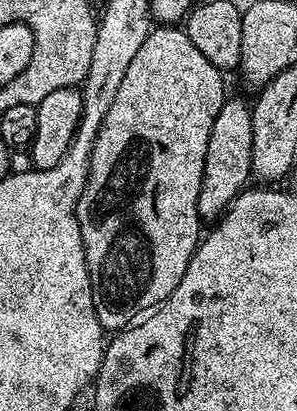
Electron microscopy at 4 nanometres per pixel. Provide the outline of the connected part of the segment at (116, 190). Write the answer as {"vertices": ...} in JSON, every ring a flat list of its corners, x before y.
{"vertices":[[177,25,154,26,143,41,143,45,139,45,139,53,131,57,127,74,123,76,123,81,115,92,115,99,107,109,107,117,103,117,101,128,95,137,89,162,89,176,77,202,79,233,83,237,83,253,91,281,91,301,95,305,95,317,99,317,101,326,106,332,116,333,130,326,138,317,144,316,158,303,162,303,173,292,175,285,183,281,183,273,187,273,187,265,193,254,197,252,203,238,203,221,197,213,199,185,203,181,203,165,207,157,207,141,211,141,211,125,215,125,215,117,219,117,219,109,227,98,225,79,223,72,215,65,211,65,211,61,207,61,207,57,203,57,203,53,195,49,195,45,191,45,191,37,187,37,184,29]]}

